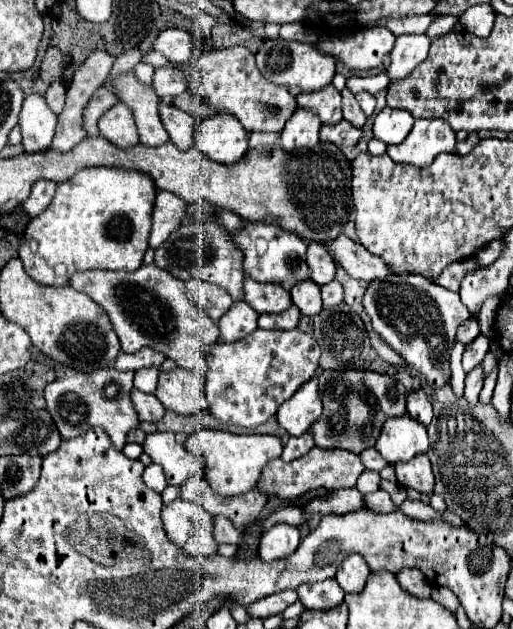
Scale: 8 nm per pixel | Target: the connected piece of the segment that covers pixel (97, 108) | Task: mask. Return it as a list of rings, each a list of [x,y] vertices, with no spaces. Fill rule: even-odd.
[[[100,87],[100,89],[92,95],[92,99],[90,99],[88,107],[86,107],[86,113],[84,113],[84,127],[86,127],[88,135],[98,135],[98,129],[96,129],[98,119],[100,119],[116,101],[118,101],[118,99],[116,99],[116,93],[110,91],[108,87]]]

